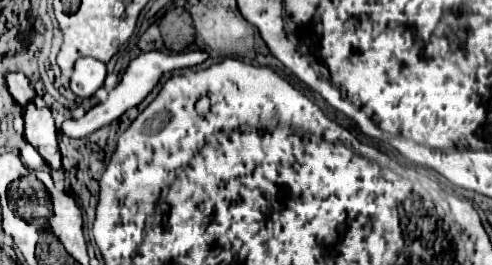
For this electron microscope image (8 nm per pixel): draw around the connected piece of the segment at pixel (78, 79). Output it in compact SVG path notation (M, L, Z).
M82 57L74 65L74 73L70 79L70 89L78 97L92 97L106 79L106 65L102 61Z

